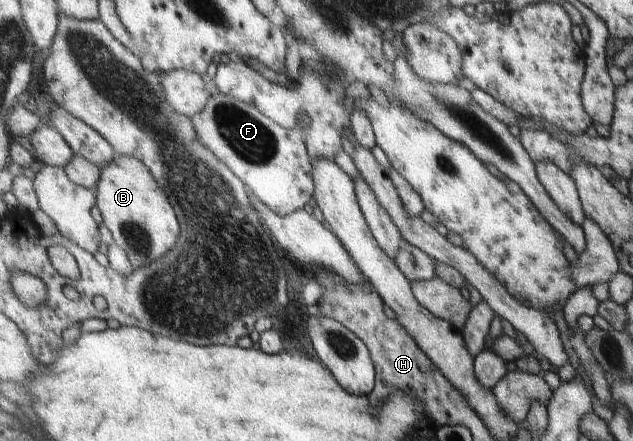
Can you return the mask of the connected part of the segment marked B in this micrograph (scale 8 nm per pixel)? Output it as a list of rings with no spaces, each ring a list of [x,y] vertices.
[[[120,156],[114,160],[102,170],[96,192],[103,224],[111,232],[114,242],[127,252],[135,268],[165,256],[177,244],[181,226],[174,204],[167,198],[165,189],[155,182],[147,165],[138,158]]]

